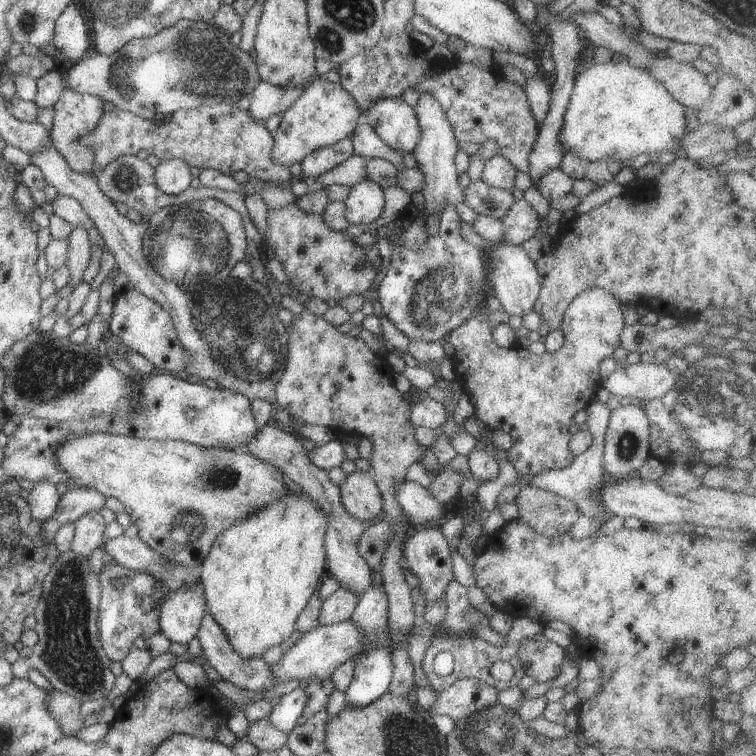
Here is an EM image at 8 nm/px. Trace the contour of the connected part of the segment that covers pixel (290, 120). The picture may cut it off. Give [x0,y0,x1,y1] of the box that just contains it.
[271,78,362,167]

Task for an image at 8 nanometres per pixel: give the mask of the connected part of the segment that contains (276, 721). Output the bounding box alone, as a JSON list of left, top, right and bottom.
[268,686,307,733]

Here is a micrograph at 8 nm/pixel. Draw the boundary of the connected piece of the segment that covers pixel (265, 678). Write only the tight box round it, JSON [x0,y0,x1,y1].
[197,610,274,690]

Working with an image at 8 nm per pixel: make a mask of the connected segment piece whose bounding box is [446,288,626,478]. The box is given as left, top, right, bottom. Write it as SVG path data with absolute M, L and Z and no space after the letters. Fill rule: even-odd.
M593 288L584 291L579 294L566 309L564 318L564 333L565 333L565 343L560 350L554 352L546 351L544 354L537 355L528 351L528 349L523 349L521 346L514 346L510 348L504 348L498 346L498 343L493 337L493 327L488 320L488 315L484 311L476 312L472 315L466 322L462 323L459 327L454 328L446 337L446 340L451 342L455 348L455 354L452 358L453 360L453 371L455 372L456 381L458 382L459 389L463 389L469 392L469 395L475 400L475 414L477 418L484 422L486 428L490 430L501 430L506 434L511 436L513 440L512 448L506 451L507 458L514 465L514 468L525 478L532 478L542 471L560 470L566 468L575 457L575 454L569 449L569 442L571 439L571 434L568 431L568 427L572 424L572 417L579 410L584 410L592 401L595 400L595 394L597 389L601 386L600 379L600 362L605 358L613 356L615 350L620 348L620 339L622 329L626 326L624 323L623 310L621 309L622 302L619 301L611 292L601 288Z

